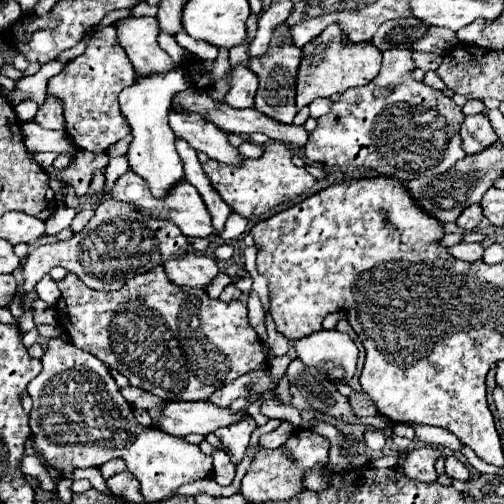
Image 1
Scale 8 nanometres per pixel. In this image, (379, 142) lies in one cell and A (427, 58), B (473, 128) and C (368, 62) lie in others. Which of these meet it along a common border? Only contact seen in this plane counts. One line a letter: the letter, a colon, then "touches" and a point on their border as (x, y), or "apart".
A: touches (413, 60)
B: touches (461, 136)
C: touches (369, 80)

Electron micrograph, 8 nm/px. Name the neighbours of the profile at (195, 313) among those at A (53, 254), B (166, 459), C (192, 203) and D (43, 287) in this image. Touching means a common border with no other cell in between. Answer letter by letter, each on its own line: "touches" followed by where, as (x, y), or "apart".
A: touches (110, 290)
B: touches (90, 353)
C: apart
D: touches (59, 291)

